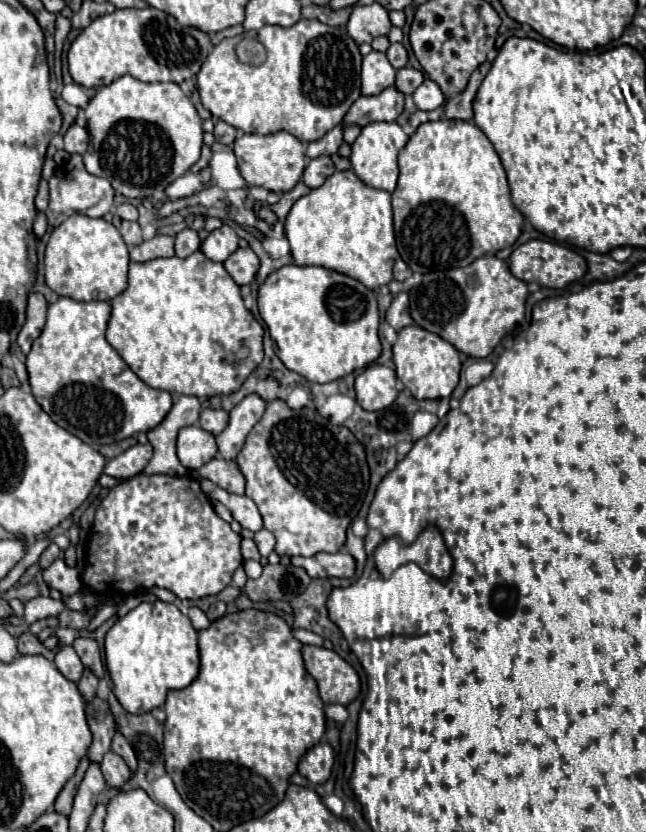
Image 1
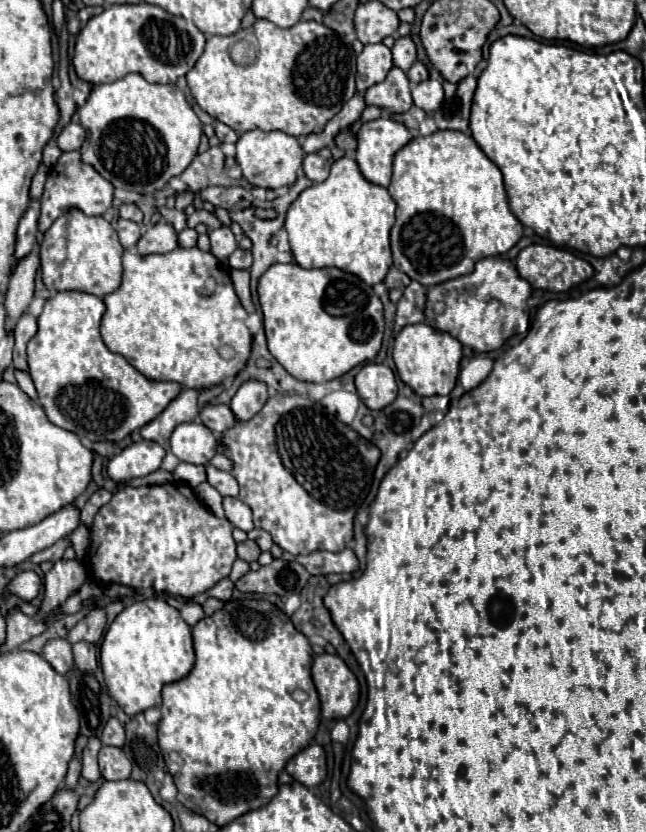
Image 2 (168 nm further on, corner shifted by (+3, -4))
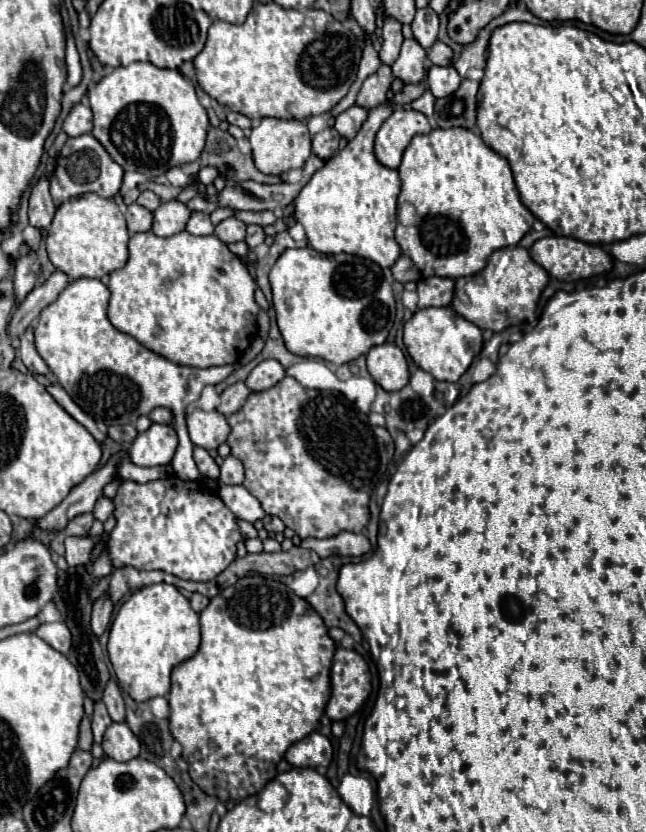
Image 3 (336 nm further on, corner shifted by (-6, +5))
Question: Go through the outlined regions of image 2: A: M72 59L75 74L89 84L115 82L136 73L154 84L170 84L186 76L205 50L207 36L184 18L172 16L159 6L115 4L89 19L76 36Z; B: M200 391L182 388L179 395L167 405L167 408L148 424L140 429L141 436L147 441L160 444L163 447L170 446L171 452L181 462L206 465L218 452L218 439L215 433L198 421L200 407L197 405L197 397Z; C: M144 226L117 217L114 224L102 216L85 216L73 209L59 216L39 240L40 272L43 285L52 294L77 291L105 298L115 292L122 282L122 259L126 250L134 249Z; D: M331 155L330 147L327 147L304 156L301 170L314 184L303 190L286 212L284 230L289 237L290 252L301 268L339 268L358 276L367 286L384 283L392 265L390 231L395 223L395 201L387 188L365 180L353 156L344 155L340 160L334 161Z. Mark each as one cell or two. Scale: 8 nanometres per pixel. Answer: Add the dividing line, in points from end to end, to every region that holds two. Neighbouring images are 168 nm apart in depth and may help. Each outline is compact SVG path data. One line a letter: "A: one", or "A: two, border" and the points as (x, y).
A: one
B: two, border (196, 420), (179, 423), (172, 430), (168, 444)
C: two, border (114, 223), (118, 240), (126, 249)
D: two, border (334, 161), (330, 166), (328, 176), (324, 180), (314, 183)

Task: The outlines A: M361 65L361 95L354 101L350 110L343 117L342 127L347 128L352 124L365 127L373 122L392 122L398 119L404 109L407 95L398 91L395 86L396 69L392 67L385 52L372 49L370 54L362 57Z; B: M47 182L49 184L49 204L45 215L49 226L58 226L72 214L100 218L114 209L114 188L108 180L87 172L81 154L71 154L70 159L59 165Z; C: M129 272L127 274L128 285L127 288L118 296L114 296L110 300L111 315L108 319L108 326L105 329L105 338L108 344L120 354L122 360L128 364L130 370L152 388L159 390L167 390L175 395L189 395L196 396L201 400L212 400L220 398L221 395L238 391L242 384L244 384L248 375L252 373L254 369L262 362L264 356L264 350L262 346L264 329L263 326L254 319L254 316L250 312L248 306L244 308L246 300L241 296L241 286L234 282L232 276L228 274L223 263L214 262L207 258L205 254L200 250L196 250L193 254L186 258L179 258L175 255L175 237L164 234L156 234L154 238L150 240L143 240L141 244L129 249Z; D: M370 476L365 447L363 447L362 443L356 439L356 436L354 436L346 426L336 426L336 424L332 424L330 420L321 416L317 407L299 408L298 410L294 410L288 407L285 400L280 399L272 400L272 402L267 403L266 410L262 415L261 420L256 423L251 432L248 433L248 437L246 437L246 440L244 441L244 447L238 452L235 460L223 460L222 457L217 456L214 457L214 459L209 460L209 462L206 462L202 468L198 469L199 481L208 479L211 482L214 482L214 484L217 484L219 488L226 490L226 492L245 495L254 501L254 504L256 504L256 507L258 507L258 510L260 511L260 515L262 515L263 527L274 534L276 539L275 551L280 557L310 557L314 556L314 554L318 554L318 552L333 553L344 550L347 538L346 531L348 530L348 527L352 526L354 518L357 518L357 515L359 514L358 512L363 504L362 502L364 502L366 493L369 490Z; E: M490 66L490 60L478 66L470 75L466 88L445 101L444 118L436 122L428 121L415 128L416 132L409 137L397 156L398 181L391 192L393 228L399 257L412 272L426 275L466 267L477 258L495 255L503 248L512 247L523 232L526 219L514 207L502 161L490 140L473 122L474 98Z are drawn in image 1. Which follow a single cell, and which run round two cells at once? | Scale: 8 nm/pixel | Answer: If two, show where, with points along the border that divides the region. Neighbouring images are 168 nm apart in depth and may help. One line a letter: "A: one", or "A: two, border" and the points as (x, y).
A: two, border (394, 85), (384, 87), (376, 94), (361, 95)
B: one
C: two, border (174, 255), (152, 258), (145, 262), (131, 261)
D: two, border (235, 460), (244, 478), (245, 494)
E: two, border (444, 118), (458, 119), (472, 121)

